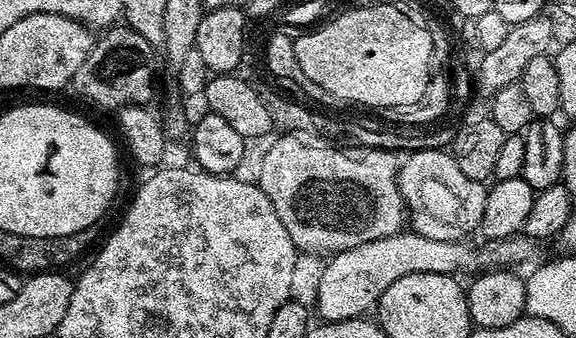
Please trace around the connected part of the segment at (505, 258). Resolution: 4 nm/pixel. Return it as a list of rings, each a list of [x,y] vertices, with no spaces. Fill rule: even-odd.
[[[402,230],[396,232],[394,236],[387,238],[375,238],[375,242],[363,242],[363,246],[355,246],[351,250],[343,250],[332,257],[333,260],[324,265],[322,278],[318,281],[318,298],[315,305],[321,314],[320,319],[325,322],[335,320],[356,320],[364,317],[368,310],[376,309],[377,300],[391,286],[391,282],[399,282],[399,278],[407,278],[407,274],[447,274],[457,276],[461,272],[468,274],[494,268],[512,269],[513,264],[525,264],[528,260],[536,261],[538,241],[532,240],[530,236],[518,234],[511,238],[502,240],[485,240],[478,248],[472,248],[469,242],[460,240],[440,240],[439,238],[427,238],[423,234],[412,230]]]

